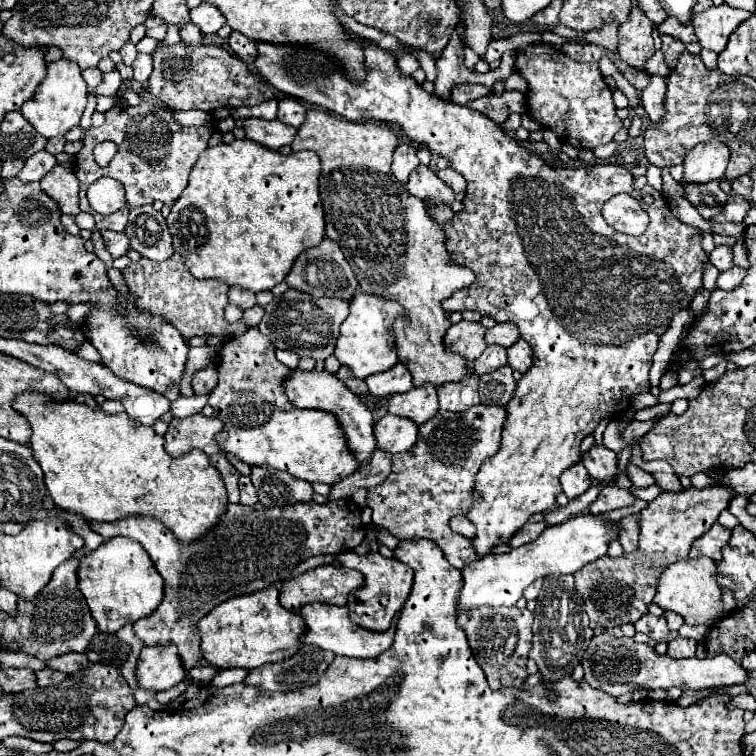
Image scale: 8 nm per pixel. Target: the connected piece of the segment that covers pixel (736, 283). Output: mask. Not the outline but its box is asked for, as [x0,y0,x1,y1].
[718,267,746,291]

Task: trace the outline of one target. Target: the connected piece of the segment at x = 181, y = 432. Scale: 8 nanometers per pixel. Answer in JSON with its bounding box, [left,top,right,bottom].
[166,413,222,457]

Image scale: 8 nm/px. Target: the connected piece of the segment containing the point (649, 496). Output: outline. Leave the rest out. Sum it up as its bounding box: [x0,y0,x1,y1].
[630,485,662,501]

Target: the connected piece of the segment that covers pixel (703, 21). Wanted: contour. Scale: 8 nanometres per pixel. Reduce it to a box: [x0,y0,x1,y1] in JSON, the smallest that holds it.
[692,3,750,53]

